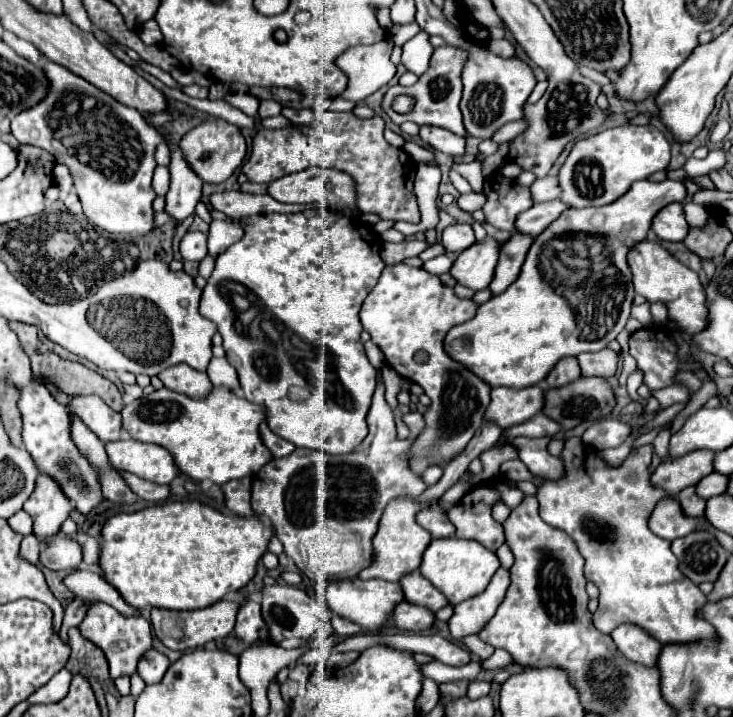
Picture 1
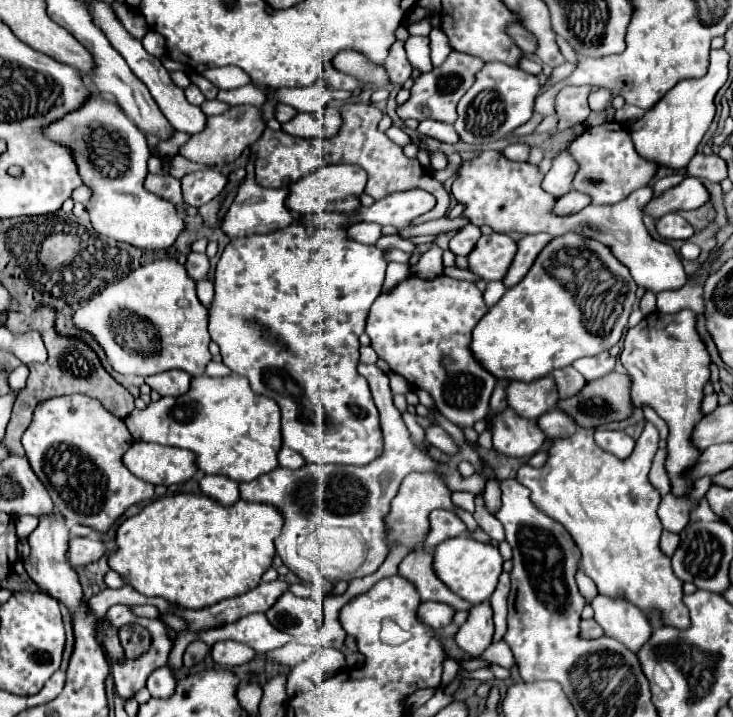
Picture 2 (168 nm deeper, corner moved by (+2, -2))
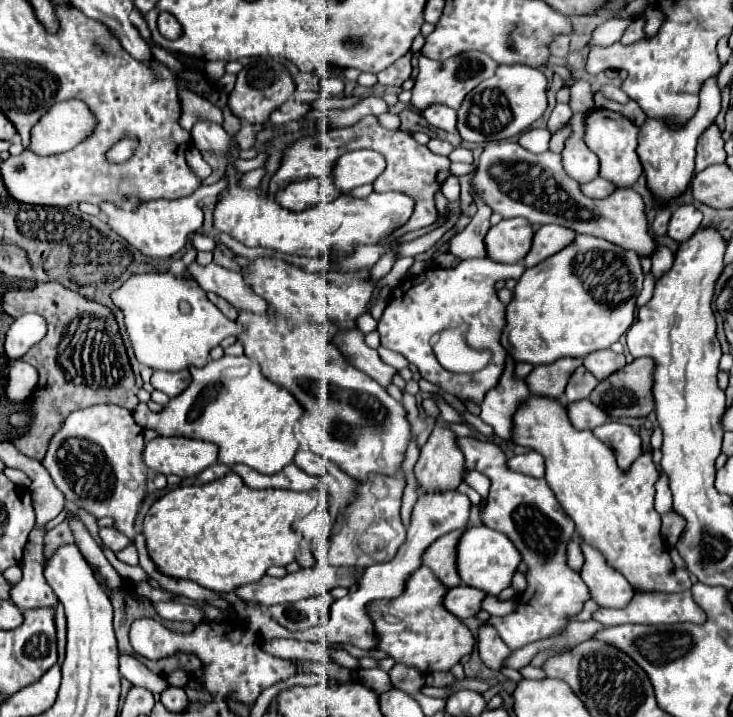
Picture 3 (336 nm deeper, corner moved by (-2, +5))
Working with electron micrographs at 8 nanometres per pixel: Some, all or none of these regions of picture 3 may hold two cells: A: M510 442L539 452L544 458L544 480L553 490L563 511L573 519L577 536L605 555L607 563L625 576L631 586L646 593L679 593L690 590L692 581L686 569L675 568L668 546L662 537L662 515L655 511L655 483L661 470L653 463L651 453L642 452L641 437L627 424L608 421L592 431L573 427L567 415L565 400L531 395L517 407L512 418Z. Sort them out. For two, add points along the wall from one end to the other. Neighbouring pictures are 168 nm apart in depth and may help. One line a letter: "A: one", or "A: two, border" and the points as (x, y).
A: two, border (592, 431), (612, 451), (616, 464), (623, 471), (642, 452)

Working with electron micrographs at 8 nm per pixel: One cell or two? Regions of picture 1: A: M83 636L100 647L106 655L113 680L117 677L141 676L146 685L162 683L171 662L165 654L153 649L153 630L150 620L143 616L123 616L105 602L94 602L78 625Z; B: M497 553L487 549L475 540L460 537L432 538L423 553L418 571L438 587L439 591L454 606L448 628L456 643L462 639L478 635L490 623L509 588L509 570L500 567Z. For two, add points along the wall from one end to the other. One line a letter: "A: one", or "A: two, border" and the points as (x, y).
A: two, border (152, 649), (138, 661), (138, 673)
B: two, border (500, 567), (492, 575), (482, 591), (454, 606)

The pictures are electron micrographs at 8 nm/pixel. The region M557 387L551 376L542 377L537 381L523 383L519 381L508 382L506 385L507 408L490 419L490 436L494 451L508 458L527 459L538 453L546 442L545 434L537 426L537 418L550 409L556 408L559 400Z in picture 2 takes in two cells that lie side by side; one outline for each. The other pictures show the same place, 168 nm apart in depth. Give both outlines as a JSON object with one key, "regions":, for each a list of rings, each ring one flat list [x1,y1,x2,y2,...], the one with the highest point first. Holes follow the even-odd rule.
{"regions":[[[551,376,530,383,512,381,506,385,507,408,529,421,537,421,539,416,556,408,559,398]],[[505,408,490,419,494,451,508,458,527,459,538,453,546,442,536,421,529,421]]]}

